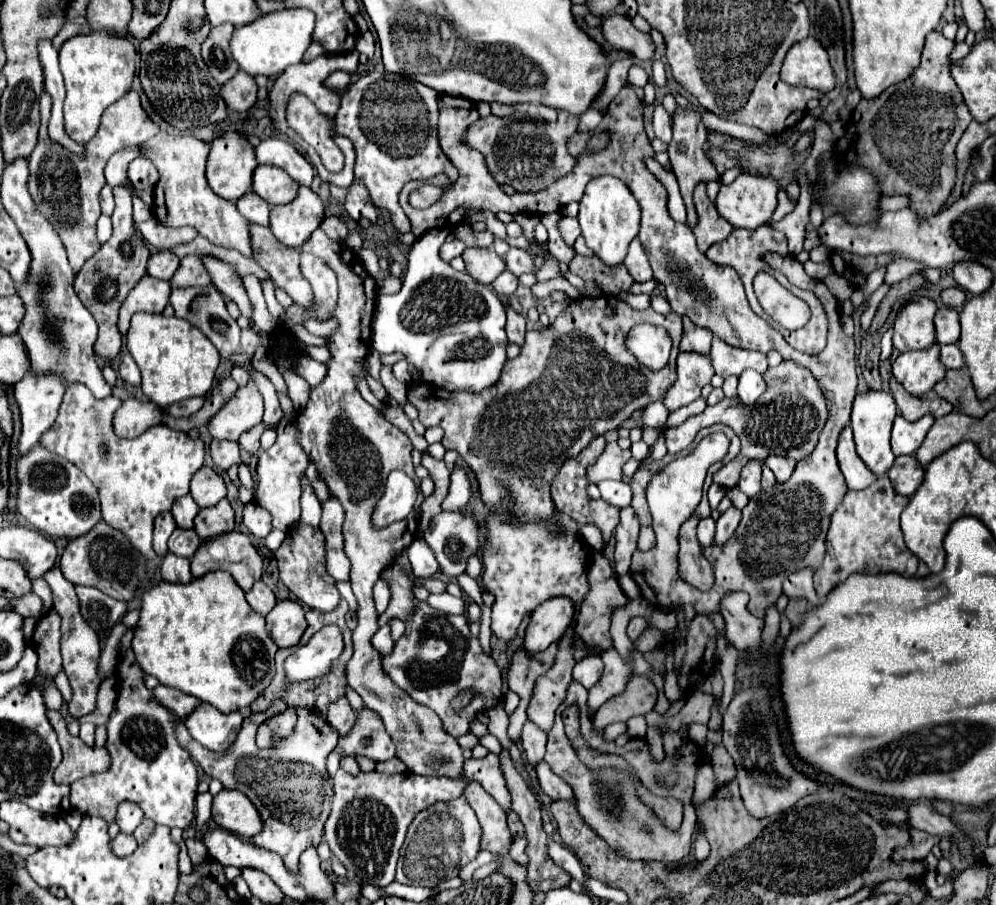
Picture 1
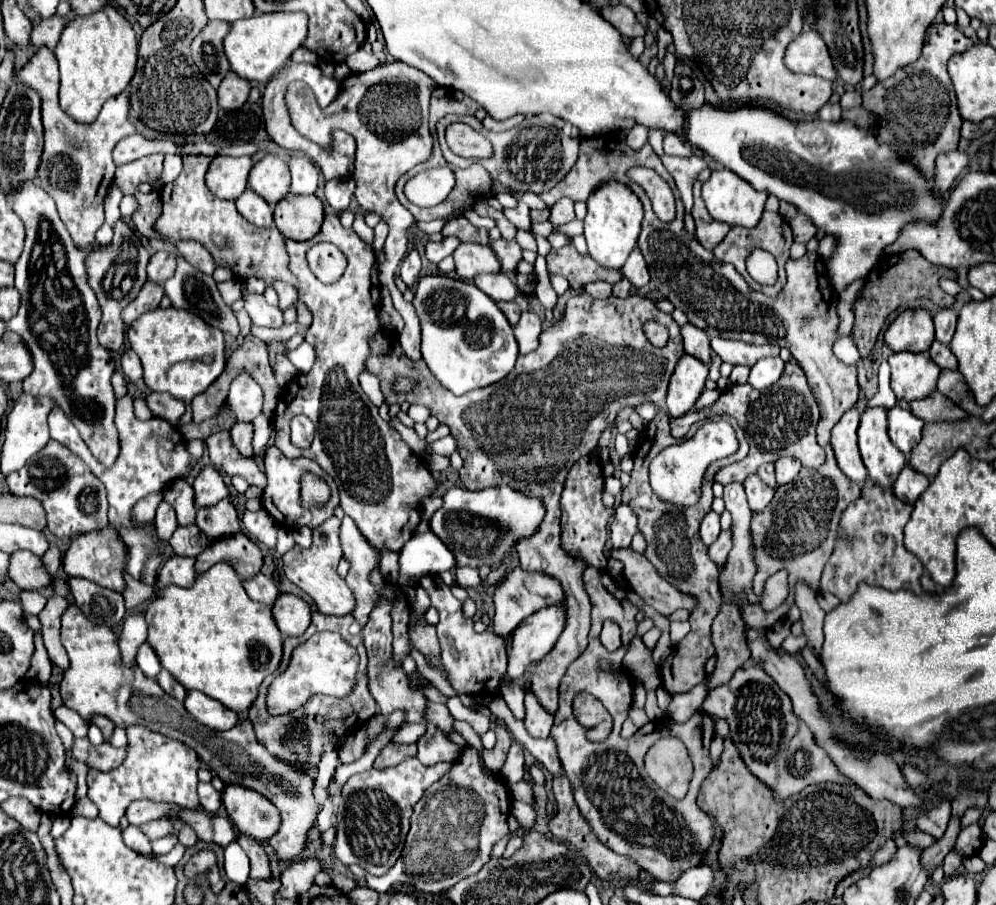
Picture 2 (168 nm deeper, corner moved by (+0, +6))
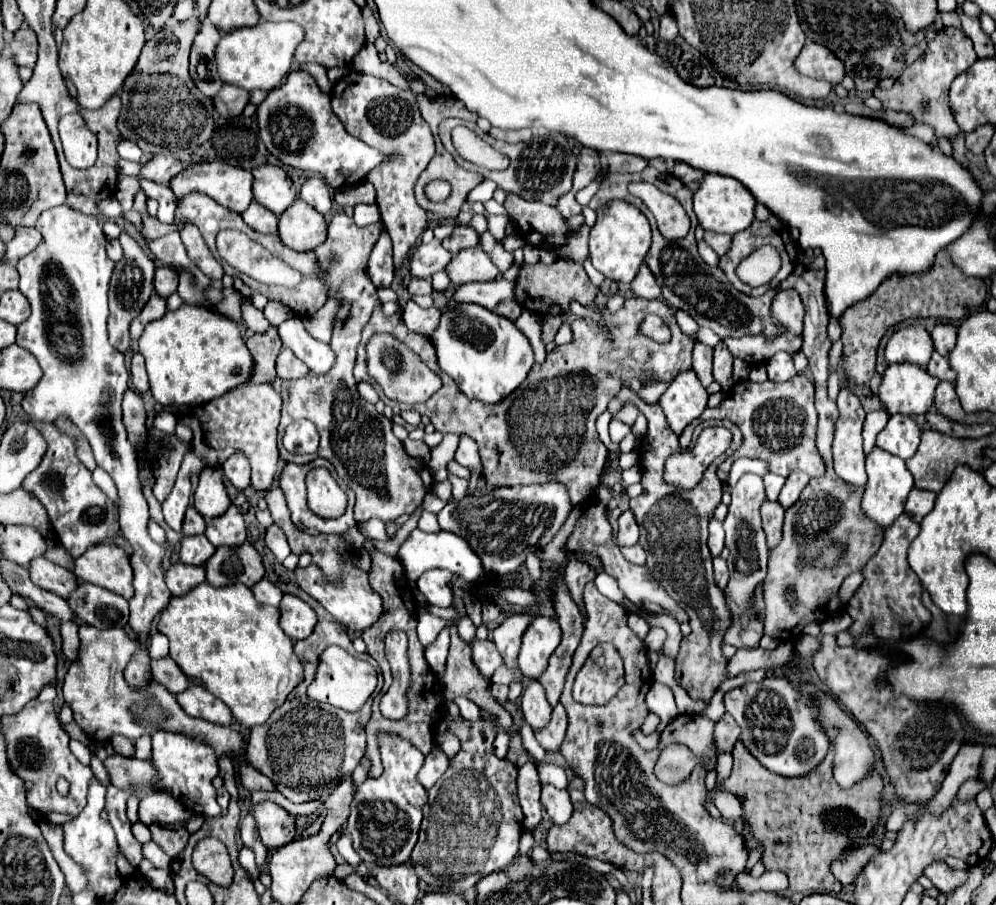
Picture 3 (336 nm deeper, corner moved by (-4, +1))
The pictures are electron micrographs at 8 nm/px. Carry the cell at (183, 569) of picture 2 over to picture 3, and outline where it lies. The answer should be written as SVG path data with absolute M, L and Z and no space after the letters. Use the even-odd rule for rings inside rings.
M177 562L169 566L169 570L165 572L165 584L169 586L173 596L181 596L201 582L205 582L203 566L189 566L189 564Z

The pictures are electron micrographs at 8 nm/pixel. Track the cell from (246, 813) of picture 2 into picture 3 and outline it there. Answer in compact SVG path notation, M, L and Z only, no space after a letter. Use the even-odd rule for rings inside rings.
M265 800L265 802L253 804L251 814L257 822L257 832L261 836L261 842L269 850L277 850L277 848L281 848L281 846L285 846L297 838L295 818L289 816L275 802Z

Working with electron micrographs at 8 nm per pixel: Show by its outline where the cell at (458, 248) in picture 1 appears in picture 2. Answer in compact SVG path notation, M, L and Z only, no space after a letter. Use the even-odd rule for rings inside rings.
M445 237L445 239L441 239L441 241L429 241L427 245L425 245L425 257L431 261L431 263L439 263L439 261L443 261L445 257L449 257L455 249L457 249L457 245L459 245L461 241L457 241L457 237Z

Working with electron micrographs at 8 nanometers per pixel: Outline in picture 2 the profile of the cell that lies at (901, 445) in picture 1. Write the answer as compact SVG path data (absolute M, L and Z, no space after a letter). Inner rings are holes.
M895 405L893 409L887 411L889 439L905 455L909 455L911 449L921 441L921 429L923 429L923 421L915 417L909 409Z

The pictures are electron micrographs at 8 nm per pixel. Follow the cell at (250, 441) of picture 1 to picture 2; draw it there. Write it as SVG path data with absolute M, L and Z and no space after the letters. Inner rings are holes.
M237 423L229 433L231 433L231 437L233 437L233 445L235 445L235 449L237 449L243 457L251 457L251 455L253 455L253 449L251 449L253 425Z

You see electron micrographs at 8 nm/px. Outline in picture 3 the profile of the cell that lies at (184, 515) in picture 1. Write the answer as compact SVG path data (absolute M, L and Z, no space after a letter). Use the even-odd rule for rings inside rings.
M189 506L185 512L185 520L183 520L183 534L195 536L195 534L203 534L203 532L205 532L203 516L193 506Z

